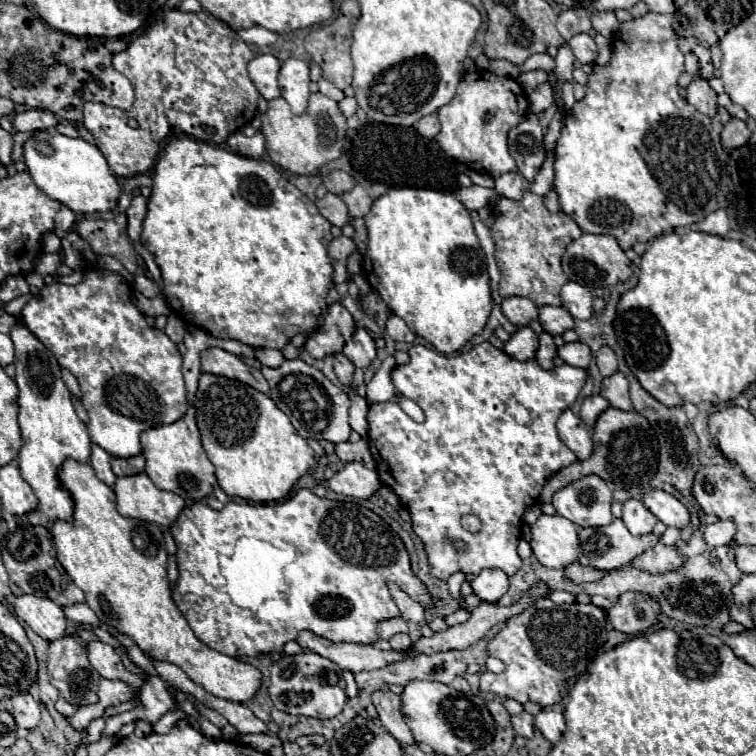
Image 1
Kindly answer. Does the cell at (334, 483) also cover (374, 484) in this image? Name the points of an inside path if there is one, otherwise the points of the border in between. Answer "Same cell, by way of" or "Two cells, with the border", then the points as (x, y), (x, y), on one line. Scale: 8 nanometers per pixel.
Same cell, by way of (352, 478)

